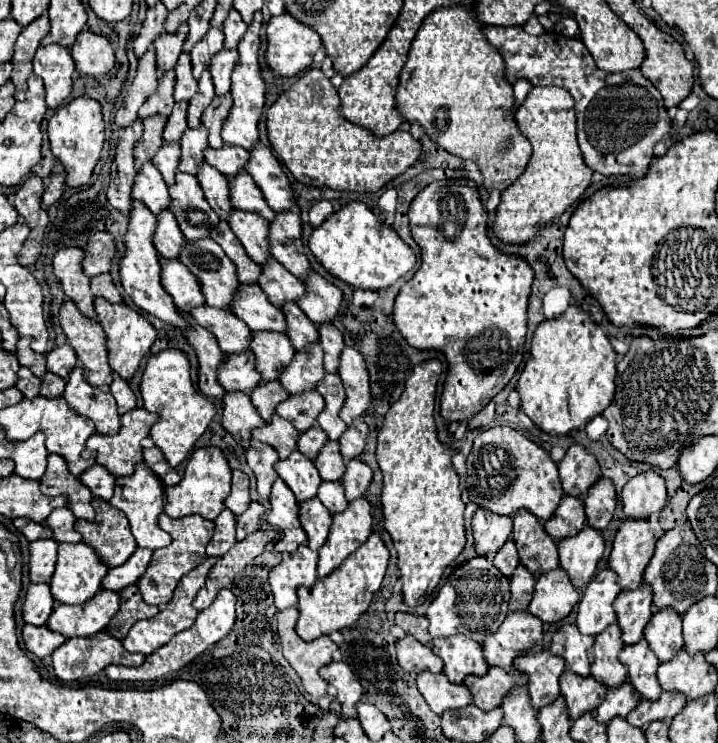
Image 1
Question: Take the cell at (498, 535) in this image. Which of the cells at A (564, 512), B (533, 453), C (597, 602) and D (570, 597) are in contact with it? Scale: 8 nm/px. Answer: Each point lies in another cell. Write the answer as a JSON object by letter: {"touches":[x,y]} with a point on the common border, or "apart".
{"A":"apart","B":{"touches":[495,511]},"C":"apart","D":"apart"}

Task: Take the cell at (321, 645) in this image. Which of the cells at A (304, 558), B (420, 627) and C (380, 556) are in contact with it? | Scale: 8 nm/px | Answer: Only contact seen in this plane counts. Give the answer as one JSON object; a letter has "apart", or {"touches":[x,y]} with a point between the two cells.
{"A":{"touches":[288,607]},"B":"apart","C":{"touches":[299,635]}}

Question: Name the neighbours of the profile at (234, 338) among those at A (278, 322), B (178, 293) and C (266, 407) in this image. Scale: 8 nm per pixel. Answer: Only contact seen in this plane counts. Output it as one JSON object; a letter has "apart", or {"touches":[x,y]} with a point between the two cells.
{"A":{"touches":[241,320]},"B":{"touches":[197,307]},"C":"apart"}

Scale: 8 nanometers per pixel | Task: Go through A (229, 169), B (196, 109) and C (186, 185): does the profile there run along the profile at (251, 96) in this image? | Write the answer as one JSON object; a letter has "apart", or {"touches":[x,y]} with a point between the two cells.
{"A":{"touches":[238,146]},"B":"apart","C":"apart"}

